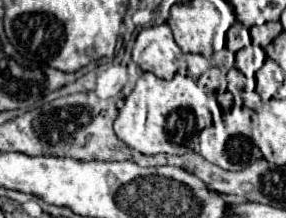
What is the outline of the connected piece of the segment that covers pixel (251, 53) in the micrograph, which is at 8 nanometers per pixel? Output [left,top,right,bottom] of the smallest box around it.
[235,45,267,73]

